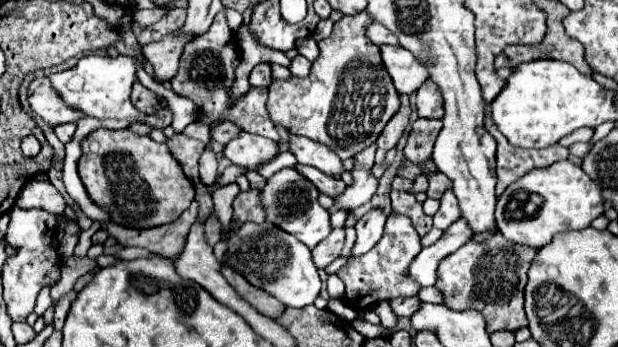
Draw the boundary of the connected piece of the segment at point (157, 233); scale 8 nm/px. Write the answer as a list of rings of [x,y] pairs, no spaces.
[[[193,200],[193,204],[181,214],[181,218],[171,224],[163,224],[149,230],[131,230],[115,222],[101,222],[101,230],[107,230],[109,236],[115,238],[121,246],[139,246],[147,248],[153,254],[173,258],[183,250],[187,232],[195,222],[195,218],[197,218],[197,200]]]

